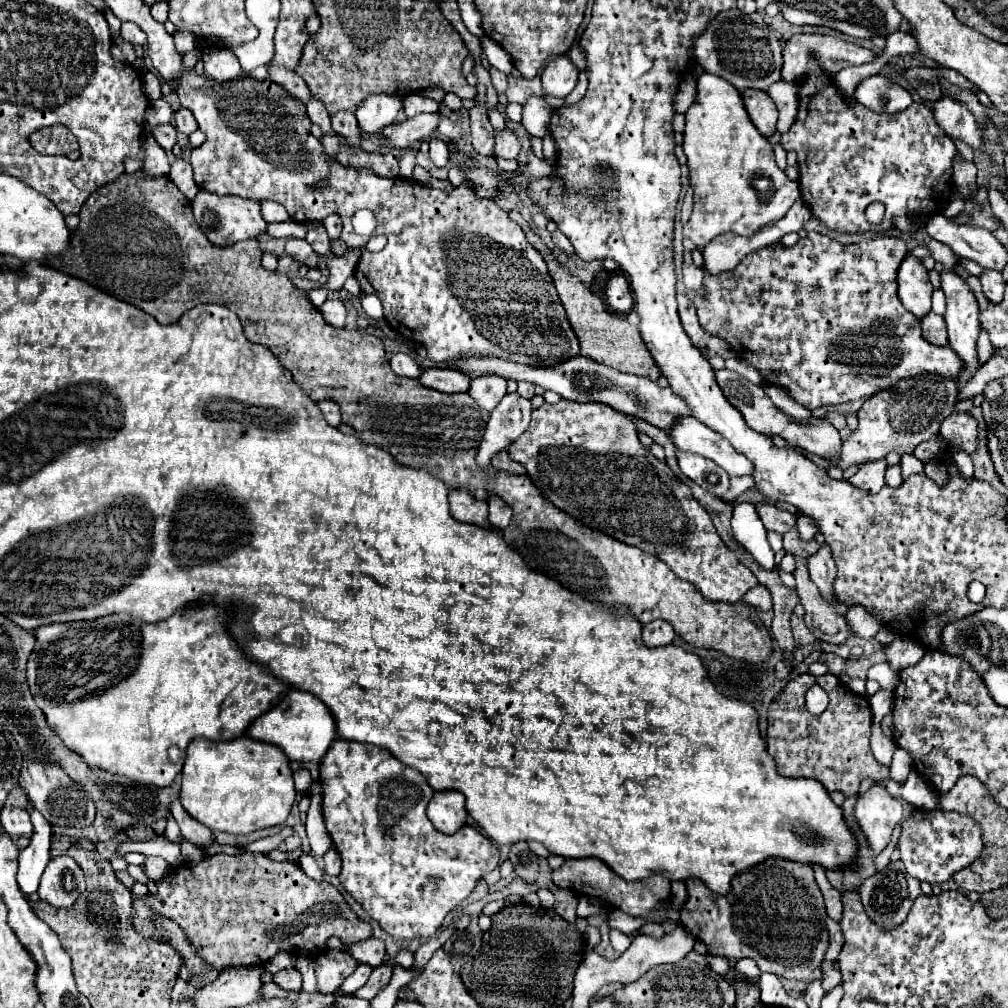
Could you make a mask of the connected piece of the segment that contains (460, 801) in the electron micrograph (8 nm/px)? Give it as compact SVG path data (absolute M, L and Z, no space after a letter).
M456 790L436 792L428 804L428 818L442 834L456 834L466 824L464 794Z

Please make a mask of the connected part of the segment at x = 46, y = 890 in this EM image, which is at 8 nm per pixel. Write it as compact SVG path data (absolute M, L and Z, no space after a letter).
M56 856L48 862L38 896L40 900L58 906L58 908L68 908L76 902L76 898L86 890L86 880L82 868L70 858L70 856Z

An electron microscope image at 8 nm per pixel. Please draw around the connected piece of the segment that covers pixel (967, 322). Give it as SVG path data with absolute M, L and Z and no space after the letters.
M944 268L942 270L942 292L946 296L946 314L944 314L944 320L946 320L946 326L948 326L948 340L950 340L950 348L962 358L964 362L964 368L960 372L960 378L958 378L958 388L962 388L976 372L978 368L978 360L976 360L976 340L978 340L978 334L980 334L980 322L978 322L978 302L972 294L972 290L968 288L966 280L960 278L954 268Z

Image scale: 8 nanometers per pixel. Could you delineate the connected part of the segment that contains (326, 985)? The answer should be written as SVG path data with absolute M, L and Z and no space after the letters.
M326 950L314 962L316 980L318 980L318 994L332 994L338 986L356 970L358 962L342 950Z

